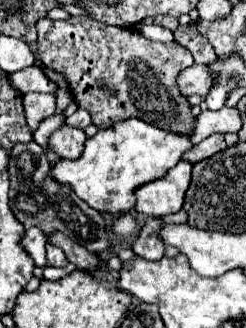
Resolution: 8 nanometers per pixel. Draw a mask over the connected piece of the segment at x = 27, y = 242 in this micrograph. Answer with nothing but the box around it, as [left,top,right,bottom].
[21,228,47,268]

